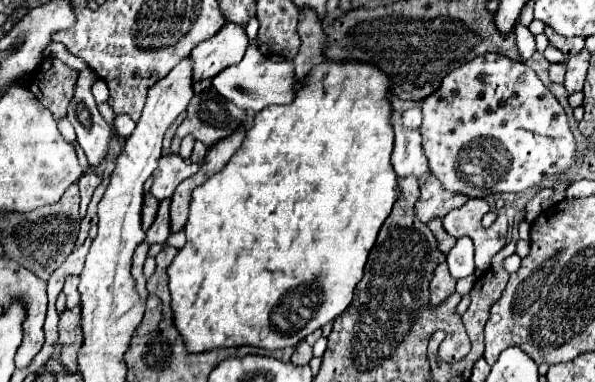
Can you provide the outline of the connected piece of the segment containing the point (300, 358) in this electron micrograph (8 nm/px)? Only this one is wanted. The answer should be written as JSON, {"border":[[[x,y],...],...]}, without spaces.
{"border":[[[306,341],[298,343],[294,353],[292,353],[292,363],[294,365],[308,365],[310,359],[312,359],[312,347]]]}

